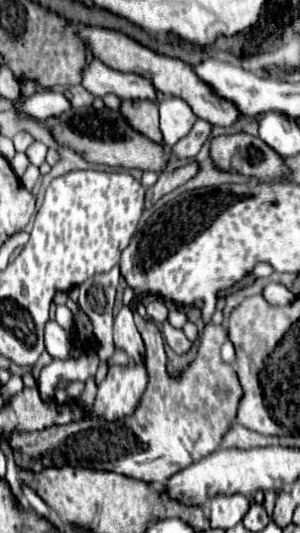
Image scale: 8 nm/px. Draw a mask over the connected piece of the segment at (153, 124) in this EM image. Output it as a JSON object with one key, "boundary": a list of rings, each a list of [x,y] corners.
{"boundary":[[[123,101],[121,113],[133,129],[147,135],[155,143],[163,143],[159,129],[159,105],[155,101]]]}

